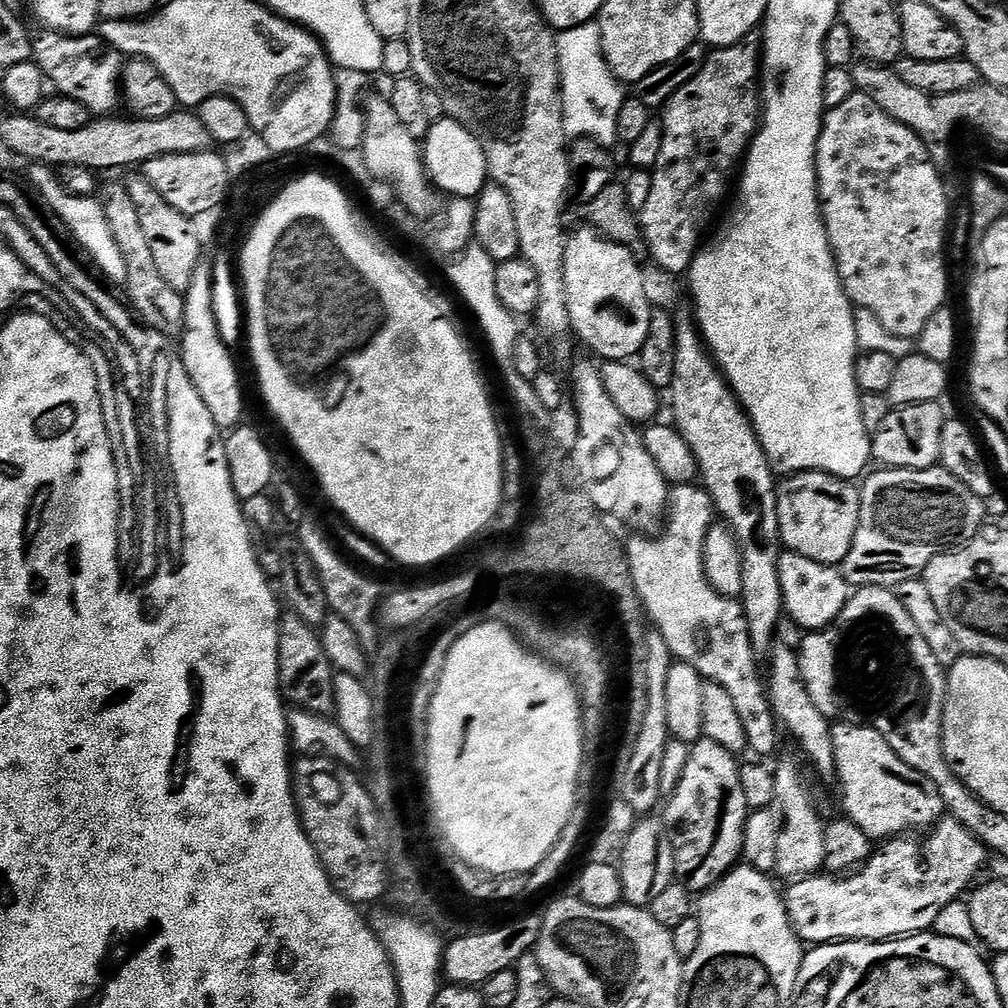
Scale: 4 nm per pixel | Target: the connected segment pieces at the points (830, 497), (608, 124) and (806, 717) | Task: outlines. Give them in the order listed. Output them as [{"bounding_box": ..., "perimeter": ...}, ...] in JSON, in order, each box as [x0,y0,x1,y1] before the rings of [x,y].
[{"bounding_box":[776,472,860,565],"perimeter":[[[797,472],[779,481],[776,505],[780,539],[787,551],[802,554],[802,558],[814,558],[814,562],[843,565],[846,554],[850,554],[850,546],[854,546],[854,534],[858,530],[860,488],[853,481],[841,480],[839,476],[830,476],[827,472]]]},{"bounding_box":[556,22,626,146],"perimeter":[[[589,22],[563,29],[556,37],[560,63],[560,97],[564,103],[564,130],[572,138],[597,140],[612,146],[617,143],[618,110],[626,99],[621,81],[609,70],[604,60],[599,23]]]},{"bounding_box":[766,647,839,789],"perimeter":[[[777,647],[771,653],[770,661],[772,665],[766,672],[766,691],[769,700],[772,702],[772,710],[776,714],[776,719],[782,725],[783,731],[788,732],[796,739],[798,747],[804,751],[806,759],[812,763],[812,768],[816,771],[816,776],[826,787],[835,789],[839,785],[838,766],[834,758],[834,738],[832,737],[833,721],[828,720],[814,706],[810,694],[806,694],[806,686],[802,682],[802,670],[800,669],[800,658],[797,653],[789,648]]]}]

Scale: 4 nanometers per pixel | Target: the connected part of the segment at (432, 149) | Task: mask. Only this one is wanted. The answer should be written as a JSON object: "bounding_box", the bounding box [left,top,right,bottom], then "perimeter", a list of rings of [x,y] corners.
{"bounding_box":[422,118,489,197],"perimeter":[[[445,118],[433,123],[428,137],[422,141],[422,155],[424,170],[428,173],[429,181],[441,193],[449,192],[449,197],[479,197],[484,185],[489,183],[488,159],[478,138],[470,128],[464,128],[456,120]]]}

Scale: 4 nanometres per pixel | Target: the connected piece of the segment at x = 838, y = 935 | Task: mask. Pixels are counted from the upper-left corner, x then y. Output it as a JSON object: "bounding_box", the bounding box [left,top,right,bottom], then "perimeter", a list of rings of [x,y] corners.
{"bounding_box":[783,818,990,946],"perimeter":[[[951,818],[941,820],[925,836],[921,848],[912,838],[881,843],[858,870],[841,875],[841,880],[825,874],[793,879],[783,898],[801,941],[808,946],[842,940],[879,942],[927,933],[938,914],[969,891],[990,852],[962,822]]]}

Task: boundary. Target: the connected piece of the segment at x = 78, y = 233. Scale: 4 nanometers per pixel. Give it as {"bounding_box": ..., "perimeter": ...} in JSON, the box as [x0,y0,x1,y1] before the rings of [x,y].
{"bounding_box":[27,163,127,286],"perimeter":[[[31,163],[27,168],[29,168],[31,182],[29,182],[29,185],[37,192],[44,203],[66,222],[68,229],[90,253],[105,277],[118,286],[127,283],[125,258],[122,256],[121,248],[113,238],[103,203],[95,197],[70,195],[64,188],[59,173],[51,165]]]}

